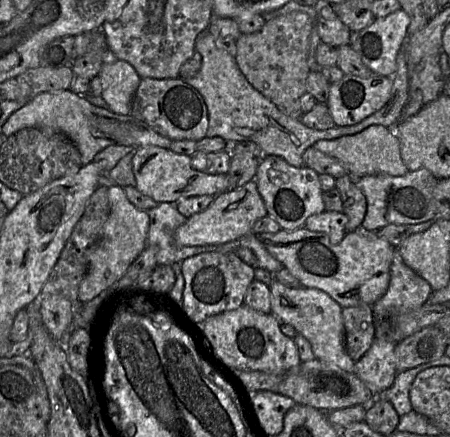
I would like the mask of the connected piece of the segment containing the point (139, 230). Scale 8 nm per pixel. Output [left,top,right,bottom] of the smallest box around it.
[78,186,150,303]

